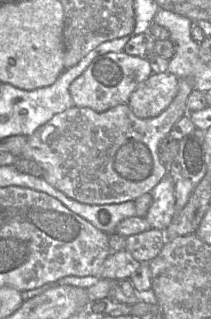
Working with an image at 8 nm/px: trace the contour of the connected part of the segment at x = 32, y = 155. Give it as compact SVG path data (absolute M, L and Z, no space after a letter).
M180 79L178 92L170 105L154 118L137 117L128 104L120 104L104 112L76 105L60 112L39 127L28 137L22 157L36 161L44 170L44 179L68 197L90 205L119 204L134 201L139 196L151 192L167 175L166 167L159 158L160 142L169 135L173 125L188 114L188 97L192 84Z

